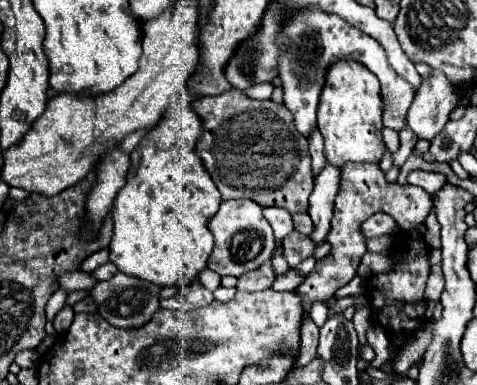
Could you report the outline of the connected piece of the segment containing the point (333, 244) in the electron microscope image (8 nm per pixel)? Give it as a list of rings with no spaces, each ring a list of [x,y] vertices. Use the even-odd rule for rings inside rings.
[[[346,162],[342,168],[340,176],[340,192],[336,196],[336,206],[334,206],[334,216],[332,216],[332,226],[326,236],[326,242],[330,244],[330,254],[324,256],[322,260],[316,262],[316,268],[306,276],[304,284],[300,284],[296,290],[302,296],[304,312],[310,312],[310,304],[314,300],[326,300],[330,294],[334,294],[338,288],[348,284],[360,266],[362,256],[366,254],[366,236],[362,234],[362,224],[376,212],[384,212],[396,220],[396,224],[402,230],[412,230],[420,222],[426,220],[430,208],[432,208],[432,198],[426,190],[420,186],[412,184],[398,184],[398,182],[386,182],[382,180],[384,172],[380,164],[352,164]]]

